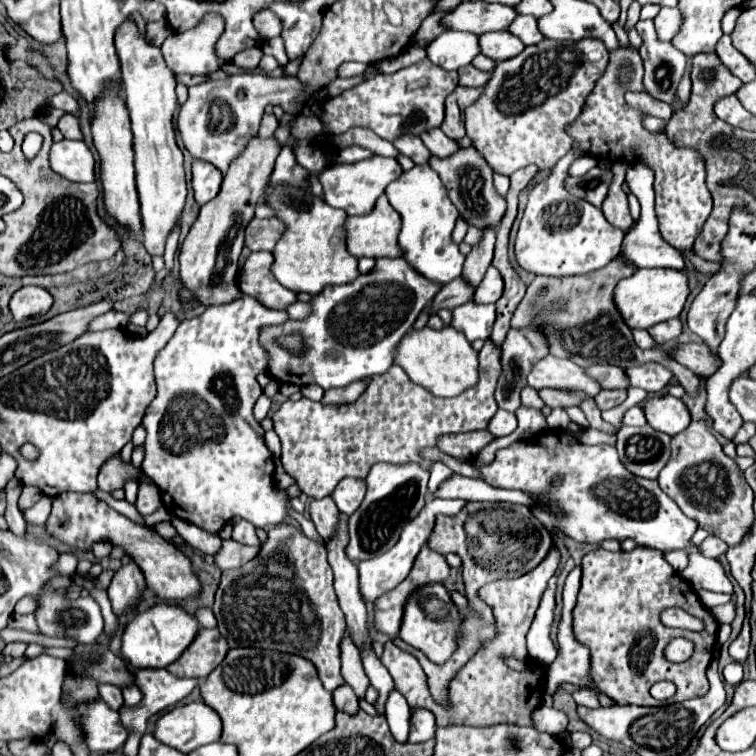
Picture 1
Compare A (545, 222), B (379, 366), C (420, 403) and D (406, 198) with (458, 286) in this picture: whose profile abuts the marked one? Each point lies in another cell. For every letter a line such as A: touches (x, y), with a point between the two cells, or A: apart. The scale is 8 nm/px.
A: apart
B: touches (433, 297)
C: apart
D: touches (451, 280)

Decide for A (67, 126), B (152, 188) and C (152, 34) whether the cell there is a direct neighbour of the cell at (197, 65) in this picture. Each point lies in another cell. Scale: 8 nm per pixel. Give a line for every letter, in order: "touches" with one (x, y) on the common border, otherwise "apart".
A: apart
B: touches (166, 63)
C: touches (165, 39)

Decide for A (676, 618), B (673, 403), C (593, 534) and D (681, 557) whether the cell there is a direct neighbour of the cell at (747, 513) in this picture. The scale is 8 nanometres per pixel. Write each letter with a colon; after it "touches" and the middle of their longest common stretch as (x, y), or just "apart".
A: apart
B: touches (681, 431)
C: touches (676, 504)
D: apart

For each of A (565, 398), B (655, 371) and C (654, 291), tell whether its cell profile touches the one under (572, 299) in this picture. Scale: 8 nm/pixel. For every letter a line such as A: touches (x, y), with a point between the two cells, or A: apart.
A: apart
B: touches (655, 363)
C: touches (615, 302)

